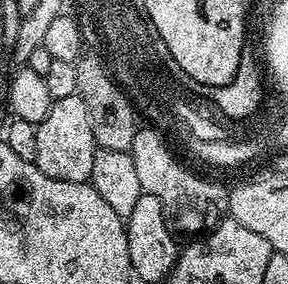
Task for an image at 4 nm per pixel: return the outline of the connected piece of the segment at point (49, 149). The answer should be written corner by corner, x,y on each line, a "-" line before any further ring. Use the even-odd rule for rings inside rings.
69,96
54,101
52,110
48,110
48,118
37,124
36,158
34,163
48,178
56,178
60,182
89,181
92,174
92,158
96,151
92,134
92,118
88,118
88,106
84,106
84,98

